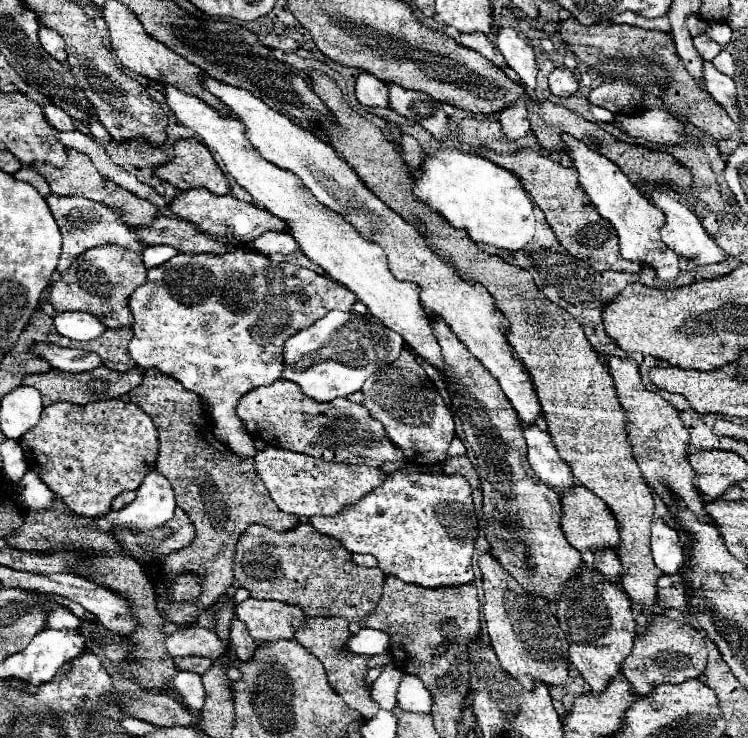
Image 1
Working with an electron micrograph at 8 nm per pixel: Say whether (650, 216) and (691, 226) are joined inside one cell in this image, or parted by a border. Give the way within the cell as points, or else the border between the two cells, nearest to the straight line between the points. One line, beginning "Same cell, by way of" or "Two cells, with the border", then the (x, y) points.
Two cells, with the border (641, 189), (641, 193), (664, 213), (665, 224), (660, 230), (662, 240), (679, 257)

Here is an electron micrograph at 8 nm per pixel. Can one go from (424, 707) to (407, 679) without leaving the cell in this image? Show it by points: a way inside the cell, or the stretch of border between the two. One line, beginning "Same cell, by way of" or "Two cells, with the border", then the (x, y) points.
Same cell, by way of (412, 693)

